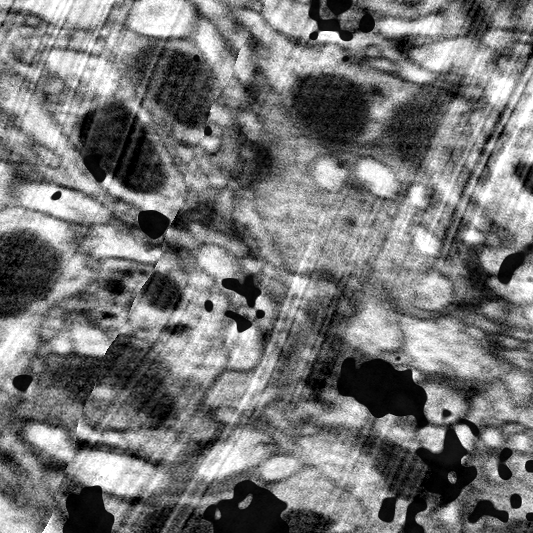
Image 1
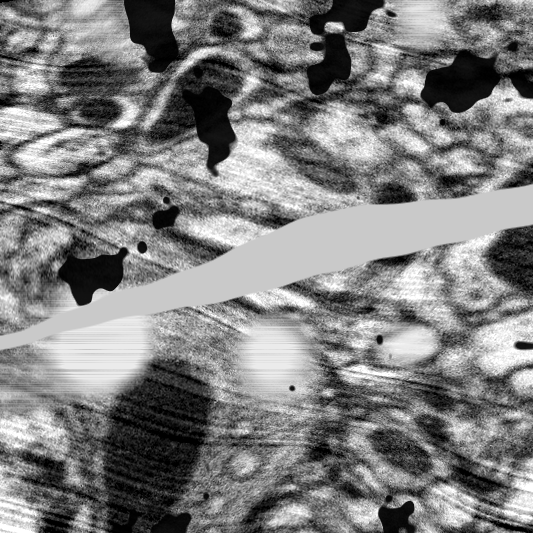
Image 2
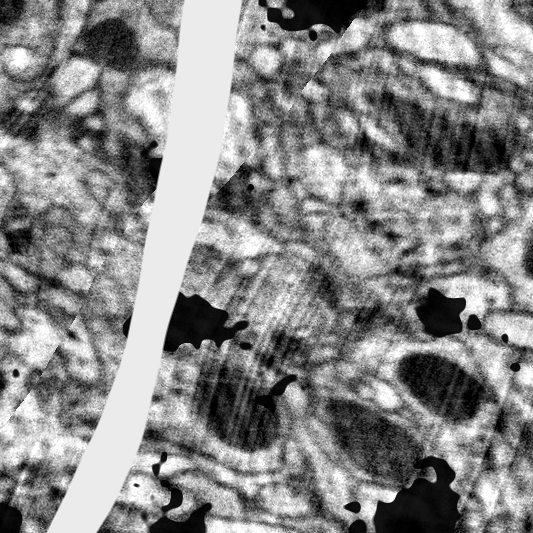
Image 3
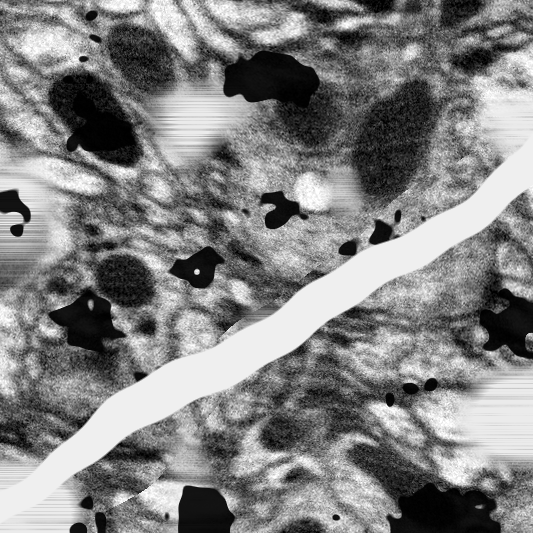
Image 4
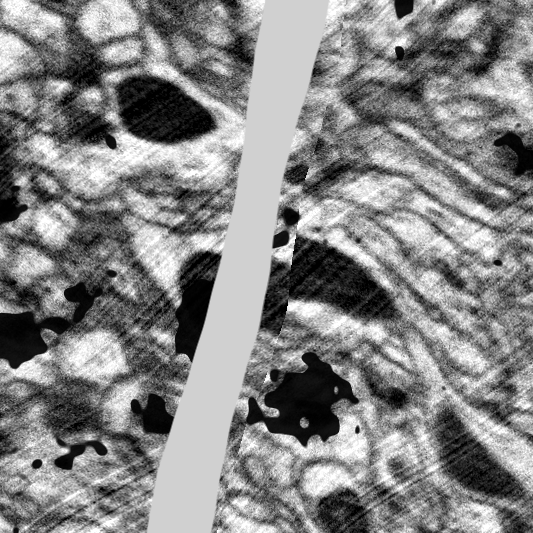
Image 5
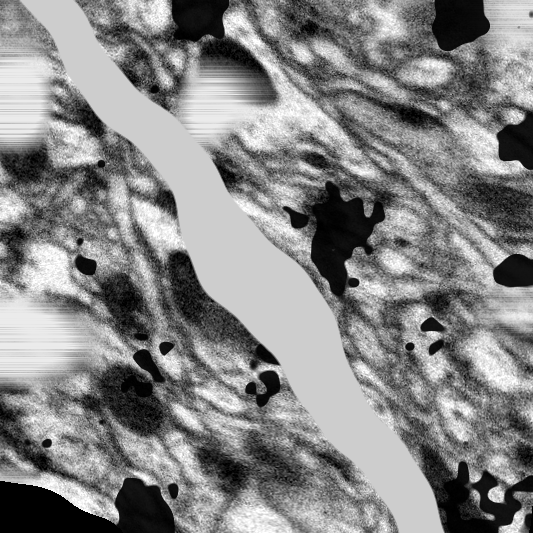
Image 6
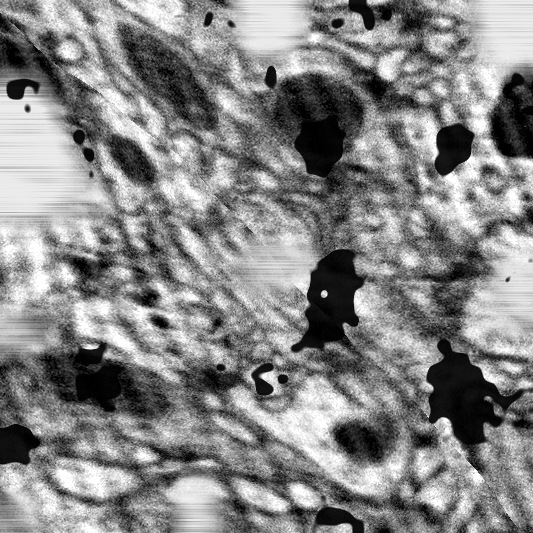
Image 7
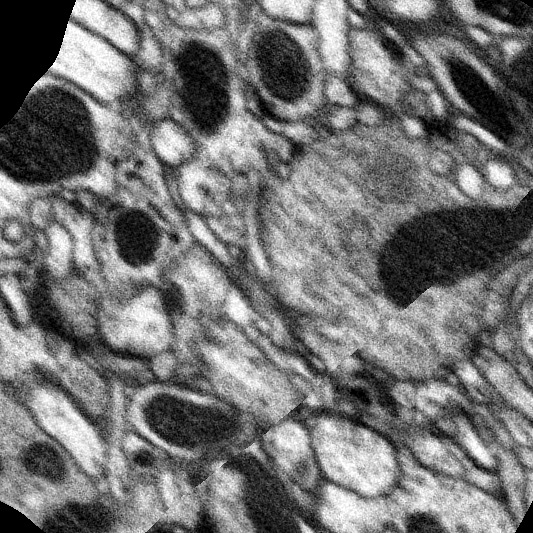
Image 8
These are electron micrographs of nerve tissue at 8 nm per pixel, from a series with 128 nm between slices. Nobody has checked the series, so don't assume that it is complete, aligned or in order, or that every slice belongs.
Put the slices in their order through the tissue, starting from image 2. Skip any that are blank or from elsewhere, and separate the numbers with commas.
2, 8, 4, 1, 3, 7, 6, 5

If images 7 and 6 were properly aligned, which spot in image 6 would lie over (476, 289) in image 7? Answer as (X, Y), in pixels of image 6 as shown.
(55, 191)

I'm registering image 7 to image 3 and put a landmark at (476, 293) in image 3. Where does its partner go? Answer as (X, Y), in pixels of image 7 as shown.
(104, 244)

